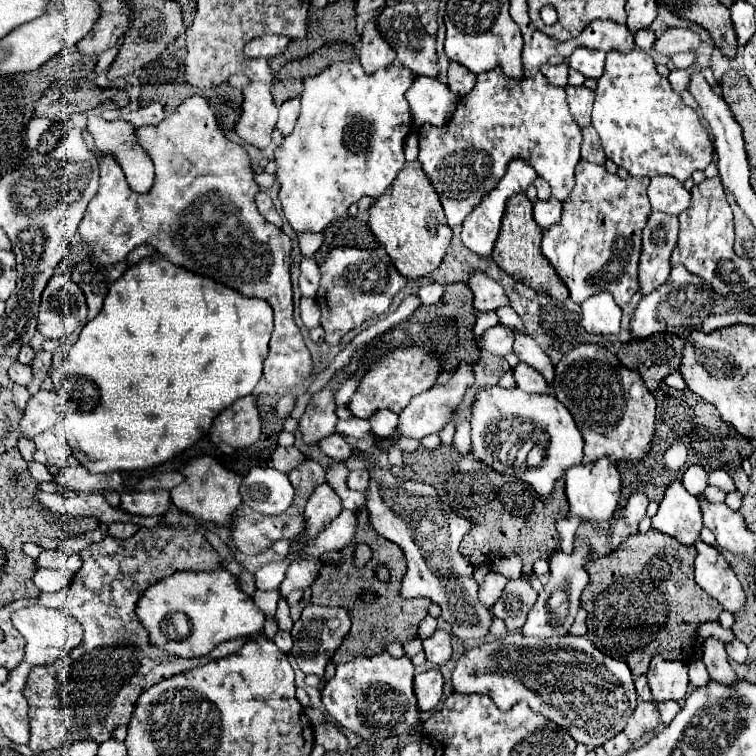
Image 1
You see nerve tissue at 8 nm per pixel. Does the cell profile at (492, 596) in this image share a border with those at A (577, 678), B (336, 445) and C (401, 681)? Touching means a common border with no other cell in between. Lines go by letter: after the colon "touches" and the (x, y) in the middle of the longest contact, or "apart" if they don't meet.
A: apart
B: touches (480, 600)
C: apart

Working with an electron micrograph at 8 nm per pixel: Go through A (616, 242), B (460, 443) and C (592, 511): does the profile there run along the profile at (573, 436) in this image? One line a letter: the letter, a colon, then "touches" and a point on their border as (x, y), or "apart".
A: apart
B: touches (470, 434)
C: touches (571, 467)

